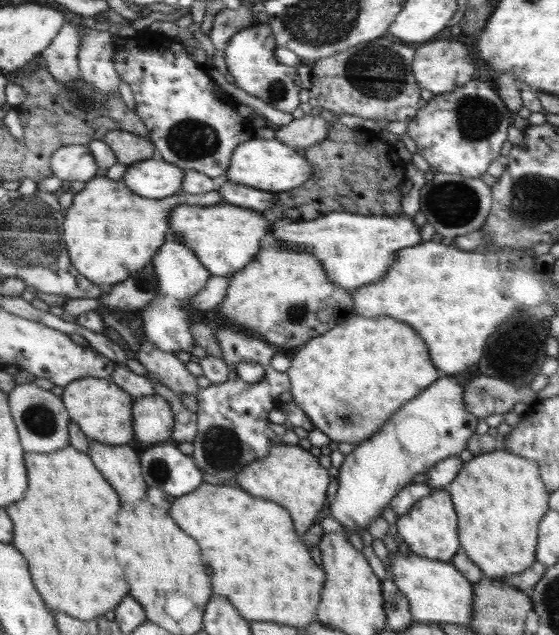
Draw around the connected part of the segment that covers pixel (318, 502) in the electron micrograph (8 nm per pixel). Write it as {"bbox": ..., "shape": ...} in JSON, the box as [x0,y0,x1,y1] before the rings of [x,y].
{"bbox":[236,444,329,532],"shape":[[[279,444],[272,447],[265,458],[254,460],[236,477],[239,487],[246,489],[253,496],[264,497],[267,500],[276,501],[293,514],[293,520],[297,520],[297,532],[307,532],[319,510],[323,508],[327,488],[329,488],[329,474],[317,474],[319,460],[307,450],[303,450],[299,444]]]}

